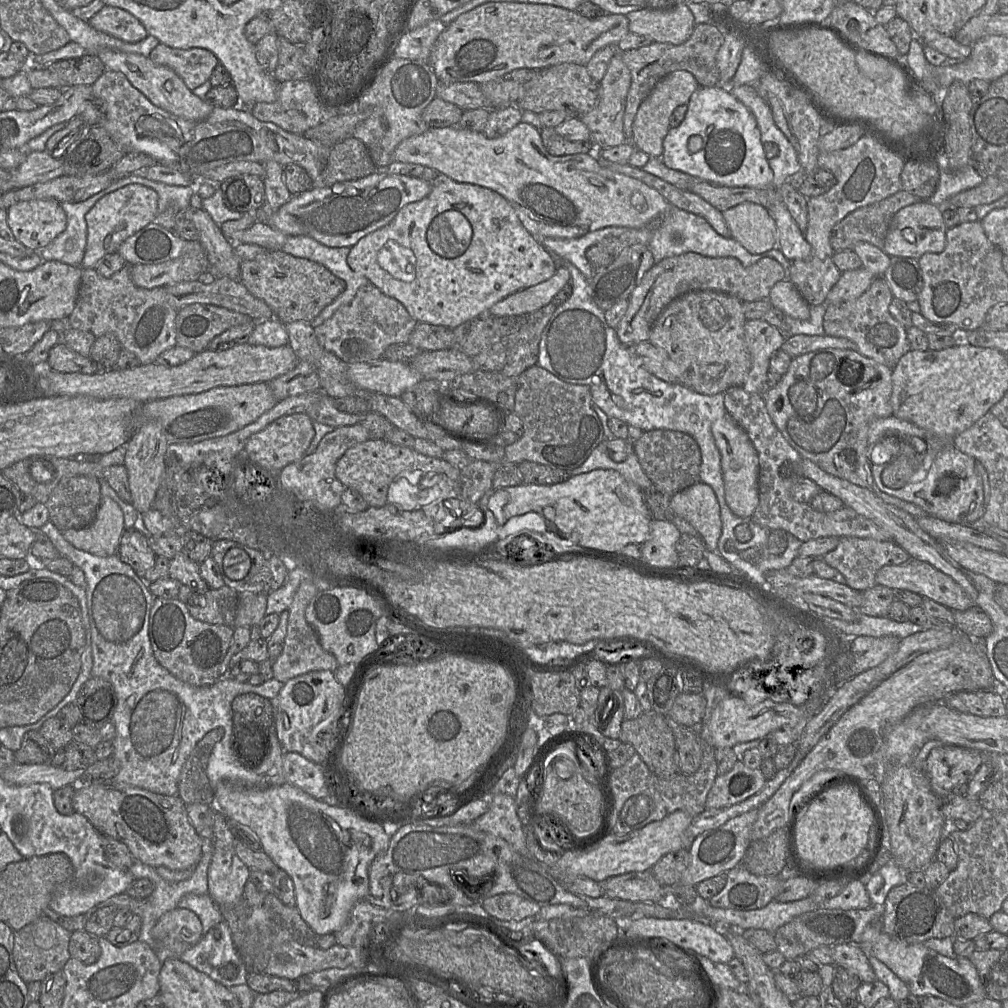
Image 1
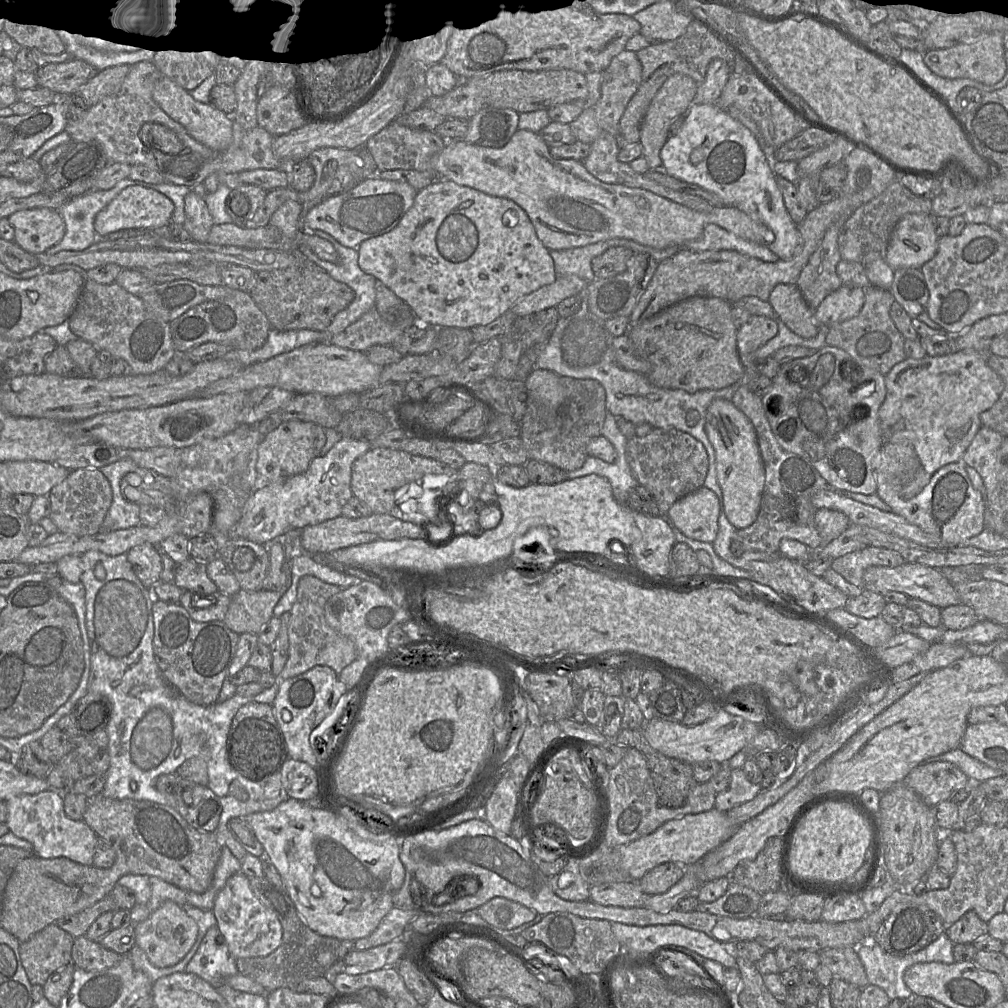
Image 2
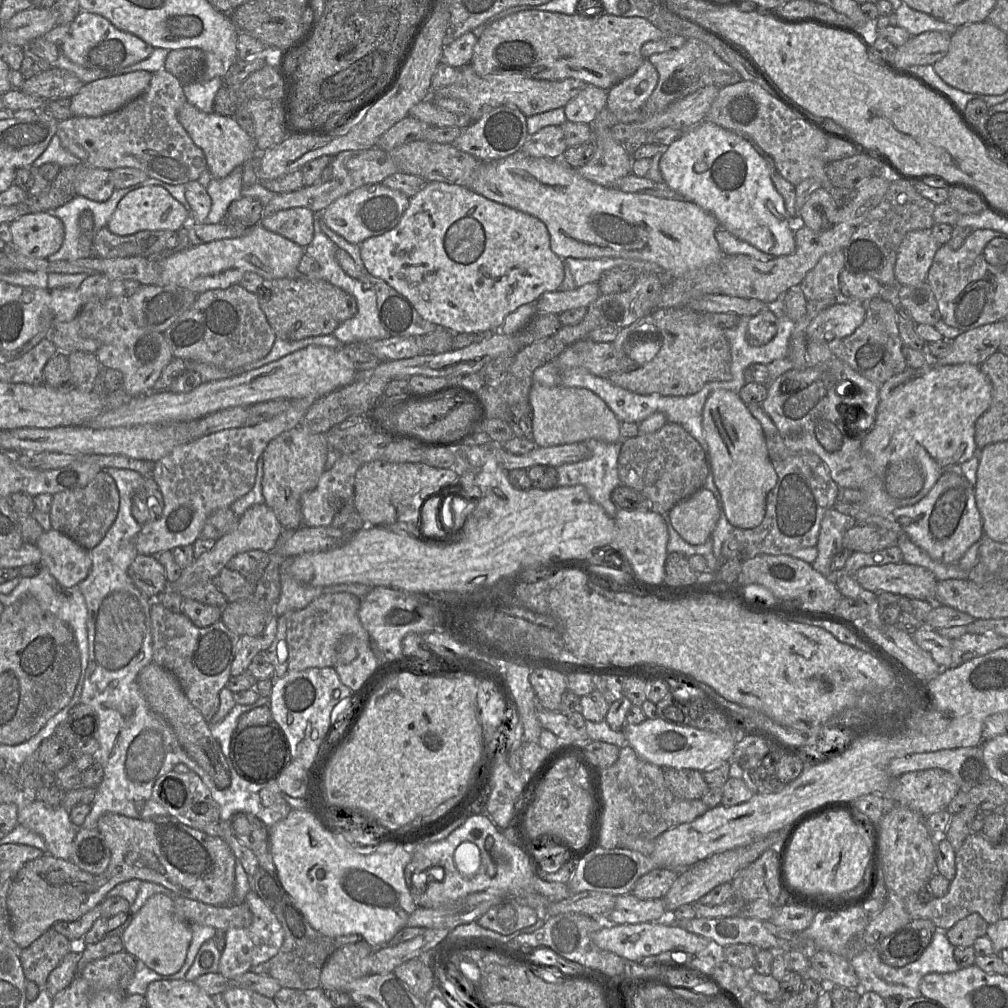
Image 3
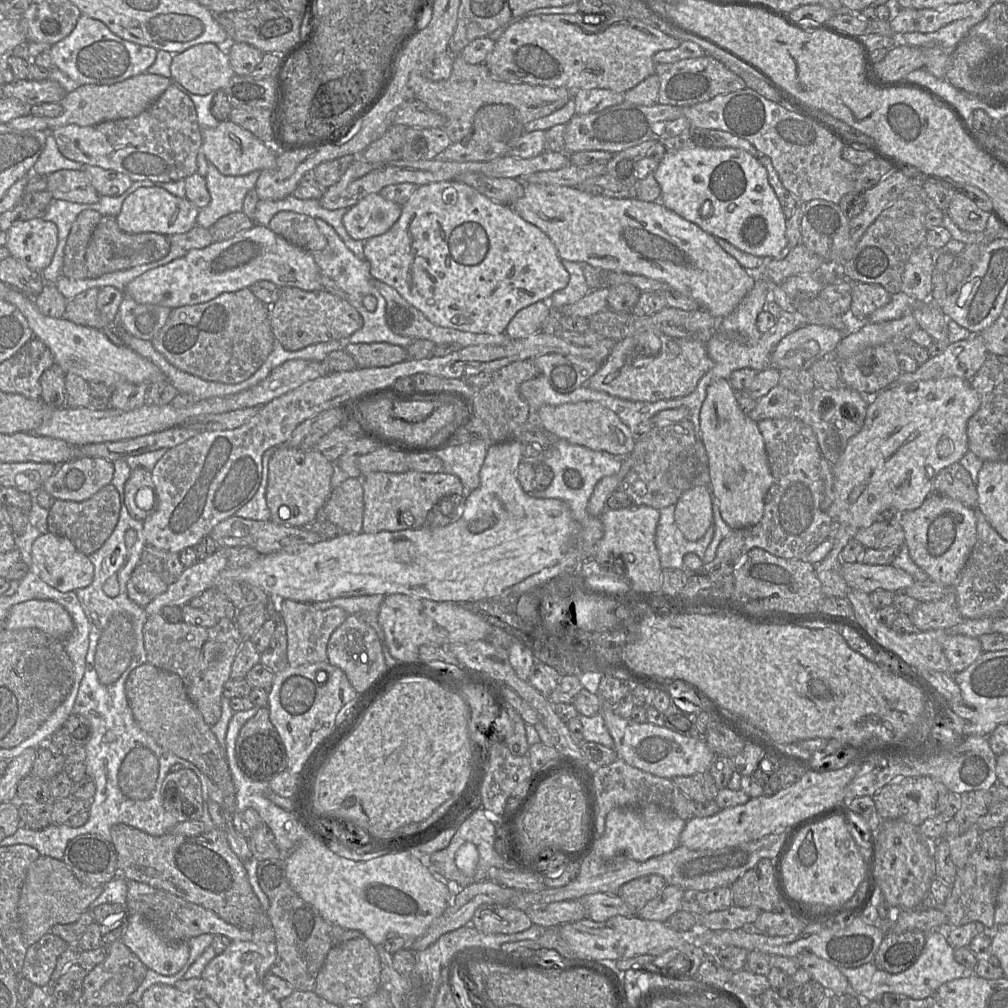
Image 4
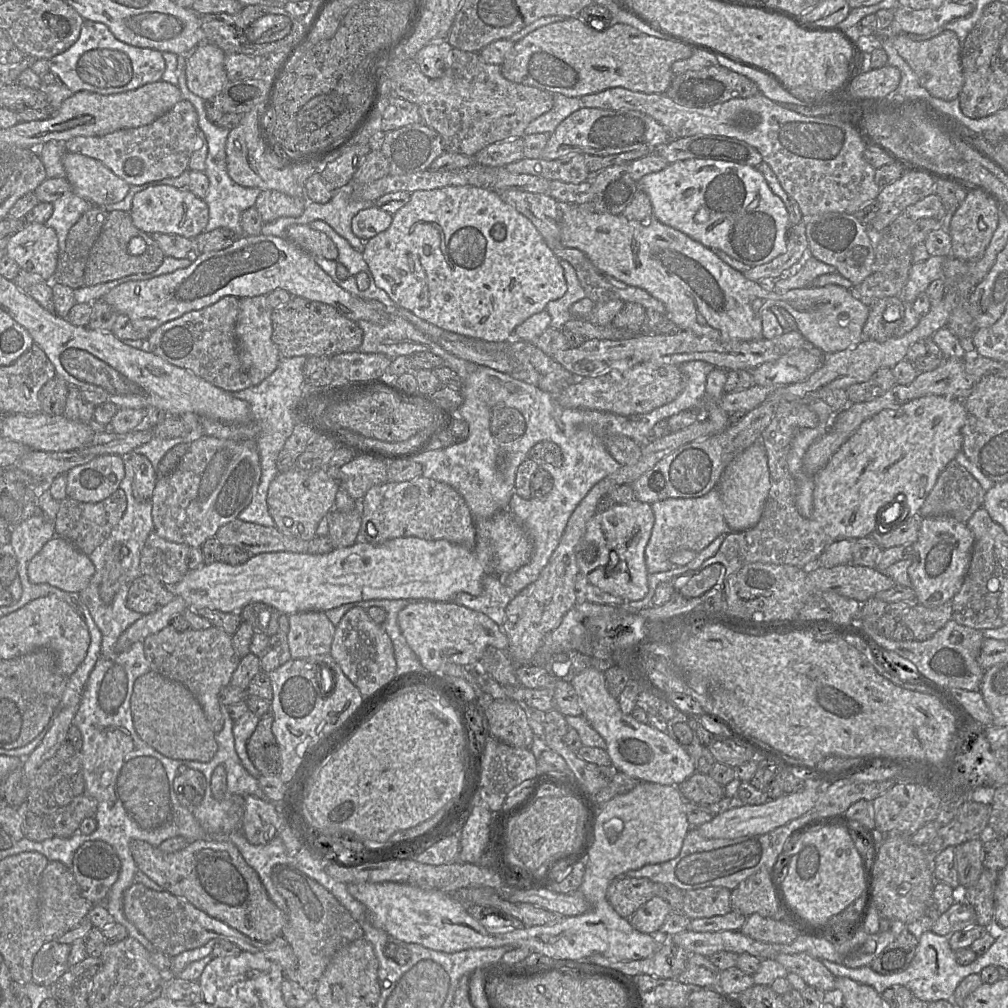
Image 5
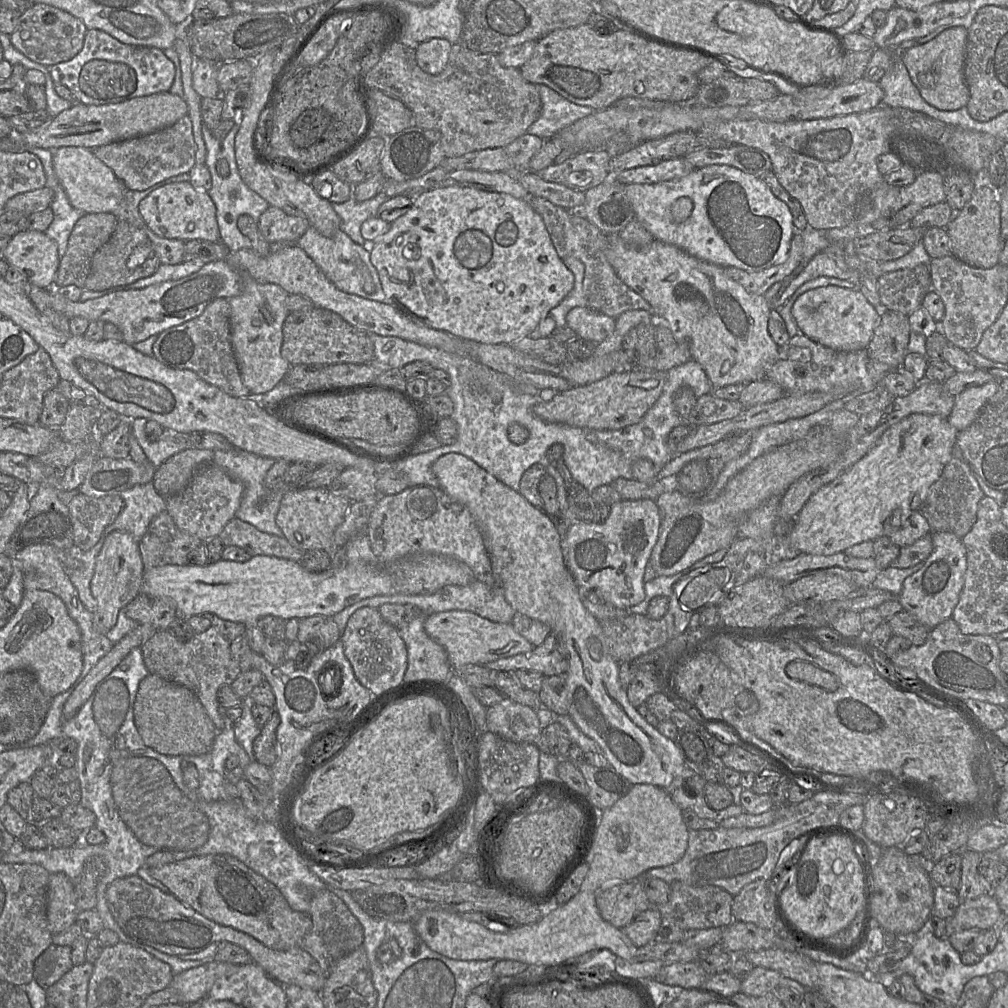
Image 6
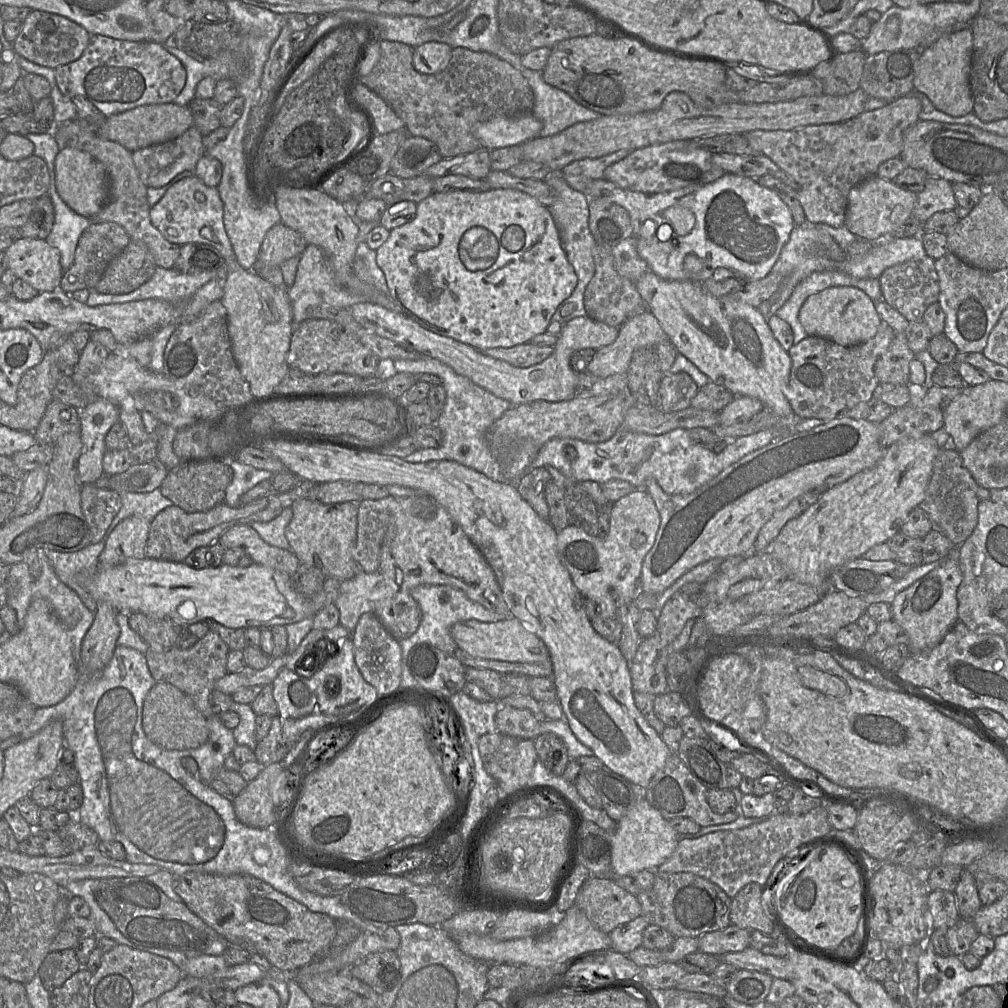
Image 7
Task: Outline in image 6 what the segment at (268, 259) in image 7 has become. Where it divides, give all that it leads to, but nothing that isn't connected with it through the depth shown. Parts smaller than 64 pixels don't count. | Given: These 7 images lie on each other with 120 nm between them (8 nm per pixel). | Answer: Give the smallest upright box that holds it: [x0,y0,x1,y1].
[258,205,310,243]

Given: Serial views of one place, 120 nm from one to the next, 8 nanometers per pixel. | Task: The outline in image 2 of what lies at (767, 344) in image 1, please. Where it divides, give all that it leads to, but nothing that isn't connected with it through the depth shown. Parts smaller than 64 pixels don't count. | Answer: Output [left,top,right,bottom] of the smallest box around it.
[737,315,779,385]

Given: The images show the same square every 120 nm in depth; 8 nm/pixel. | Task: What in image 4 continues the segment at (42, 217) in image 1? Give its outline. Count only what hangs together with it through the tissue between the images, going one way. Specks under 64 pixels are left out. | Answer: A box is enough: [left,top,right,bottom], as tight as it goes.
[7,218,57,273]

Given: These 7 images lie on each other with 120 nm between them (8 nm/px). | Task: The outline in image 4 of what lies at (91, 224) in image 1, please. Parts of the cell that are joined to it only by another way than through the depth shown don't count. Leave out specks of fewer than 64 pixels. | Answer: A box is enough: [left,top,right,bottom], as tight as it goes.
[116,187,200,236]

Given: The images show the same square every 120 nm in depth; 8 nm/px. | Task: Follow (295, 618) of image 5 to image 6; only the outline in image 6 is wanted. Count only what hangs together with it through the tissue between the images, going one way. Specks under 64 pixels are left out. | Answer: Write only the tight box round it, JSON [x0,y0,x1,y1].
[297,615,341,651]

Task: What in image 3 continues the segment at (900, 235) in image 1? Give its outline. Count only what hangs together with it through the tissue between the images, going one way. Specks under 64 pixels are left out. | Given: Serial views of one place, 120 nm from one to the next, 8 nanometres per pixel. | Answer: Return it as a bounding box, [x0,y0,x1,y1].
[894,229,939,285]

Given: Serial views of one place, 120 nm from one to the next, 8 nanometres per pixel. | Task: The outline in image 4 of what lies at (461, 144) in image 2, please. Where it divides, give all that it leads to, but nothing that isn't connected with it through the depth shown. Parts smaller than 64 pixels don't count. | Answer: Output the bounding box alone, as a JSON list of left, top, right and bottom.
[510,184,755,320]

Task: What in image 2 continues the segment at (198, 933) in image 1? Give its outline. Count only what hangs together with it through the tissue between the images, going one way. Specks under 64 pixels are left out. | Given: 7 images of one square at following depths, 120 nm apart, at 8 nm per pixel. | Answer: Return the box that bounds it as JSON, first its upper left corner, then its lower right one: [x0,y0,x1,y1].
[134,901,198,968]

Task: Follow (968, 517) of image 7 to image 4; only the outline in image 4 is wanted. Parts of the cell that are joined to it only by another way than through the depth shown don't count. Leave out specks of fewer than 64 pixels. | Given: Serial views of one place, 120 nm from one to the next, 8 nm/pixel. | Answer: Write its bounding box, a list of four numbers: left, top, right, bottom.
[932,462,978,508]

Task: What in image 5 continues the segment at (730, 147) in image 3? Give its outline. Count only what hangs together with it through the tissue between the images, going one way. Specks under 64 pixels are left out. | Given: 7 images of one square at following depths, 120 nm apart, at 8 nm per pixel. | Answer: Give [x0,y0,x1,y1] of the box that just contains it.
[637,159,791,267]

